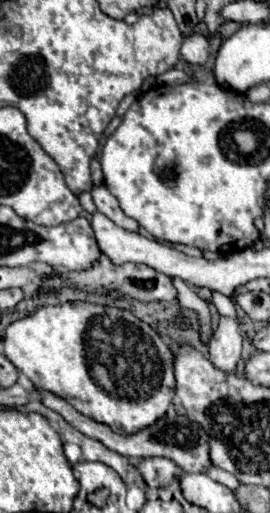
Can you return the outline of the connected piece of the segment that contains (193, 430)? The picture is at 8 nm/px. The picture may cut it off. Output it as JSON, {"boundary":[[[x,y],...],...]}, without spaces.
{"boundary":[[[40,392],[40,400],[42,400],[44,406],[56,410],[76,430],[80,430],[82,434],[86,434],[90,438],[100,440],[106,448],[110,448],[110,450],[114,450],[114,452],[118,452],[118,454],[122,454],[122,456],[126,456],[130,460],[150,458],[150,456],[162,456],[162,458],[168,458],[168,460],[176,462],[186,472],[204,472],[206,466],[210,464],[210,458],[208,458],[208,440],[204,436],[204,430],[192,418],[188,418],[188,416],[176,416],[176,418],[164,416],[156,424],[152,424],[152,426],[148,426],[148,428],[144,428],[144,430],[140,430],[136,434],[116,434],[116,432],[110,430],[110,426],[90,420],[88,416],[80,414],[66,400],[62,400],[60,396],[56,396],[52,392]]]}

